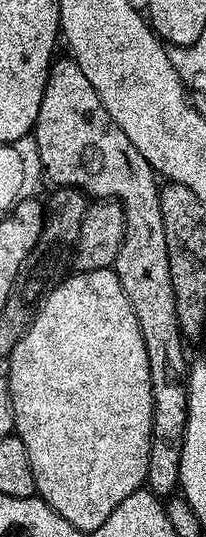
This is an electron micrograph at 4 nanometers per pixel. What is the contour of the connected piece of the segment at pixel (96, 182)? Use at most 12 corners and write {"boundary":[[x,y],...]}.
{"boundary":[[70,58],[33,139],[43,175],[123,207],[113,267],[153,390],[145,484],[179,487],[189,355],[160,181]]}

